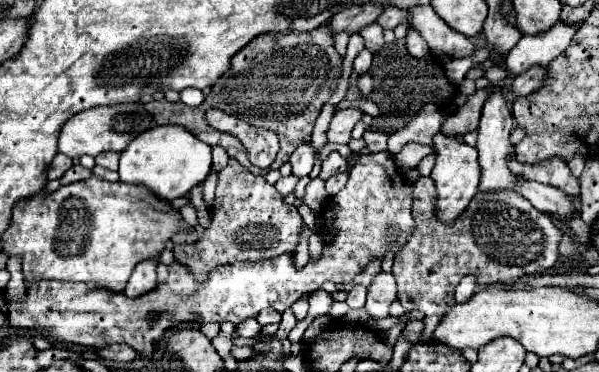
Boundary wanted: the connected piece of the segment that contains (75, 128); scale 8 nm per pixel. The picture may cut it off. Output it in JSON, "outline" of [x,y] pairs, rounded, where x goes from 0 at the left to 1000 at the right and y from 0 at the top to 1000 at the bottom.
{"outline":[[[237,272],[227,277],[204,277],[187,288],[157,288],[127,304],[100,352],[97,406],[114,422],[137,422],[154,417],[160,422],[170,406],[207,406],[207,395],[234,358],[240,358],[254,336],[254,309],[240,293]]]}

